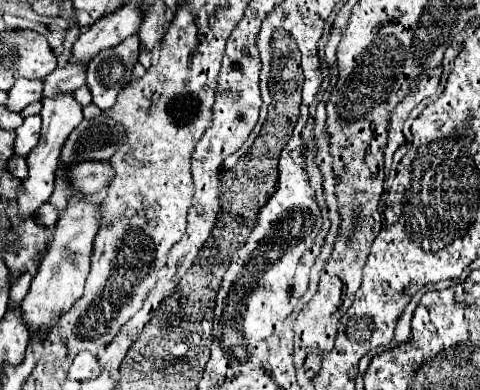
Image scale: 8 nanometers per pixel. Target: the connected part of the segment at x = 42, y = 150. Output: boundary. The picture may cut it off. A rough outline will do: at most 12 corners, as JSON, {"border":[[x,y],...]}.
{"border":[[70,95],[42,101],[40,143],[26,157],[18,213],[34,215],[54,191],[60,147],[78,127]]}

